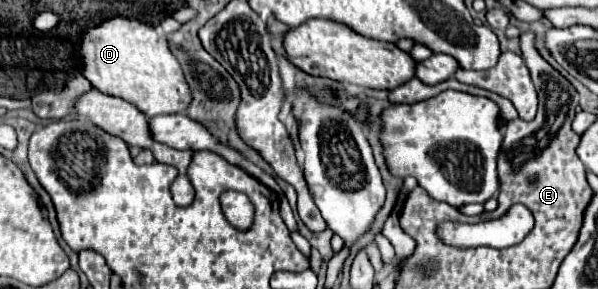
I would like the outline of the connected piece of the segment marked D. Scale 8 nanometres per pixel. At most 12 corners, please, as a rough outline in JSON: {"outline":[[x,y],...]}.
{"outline":[[115,16],[79,36],[81,74],[145,116],[191,102],[165,36]]}

